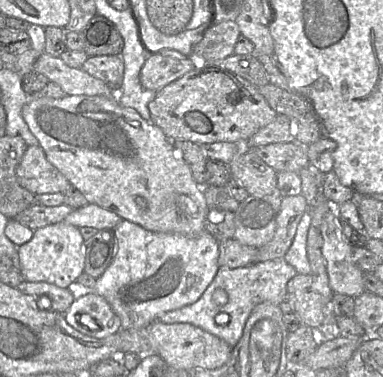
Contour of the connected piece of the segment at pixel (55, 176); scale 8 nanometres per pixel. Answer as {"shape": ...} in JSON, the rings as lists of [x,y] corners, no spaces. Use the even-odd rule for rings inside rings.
{"shape":[[[40,145],[28,146],[16,169],[19,184],[34,195],[63,193],[72,186],[47,159]]]}

